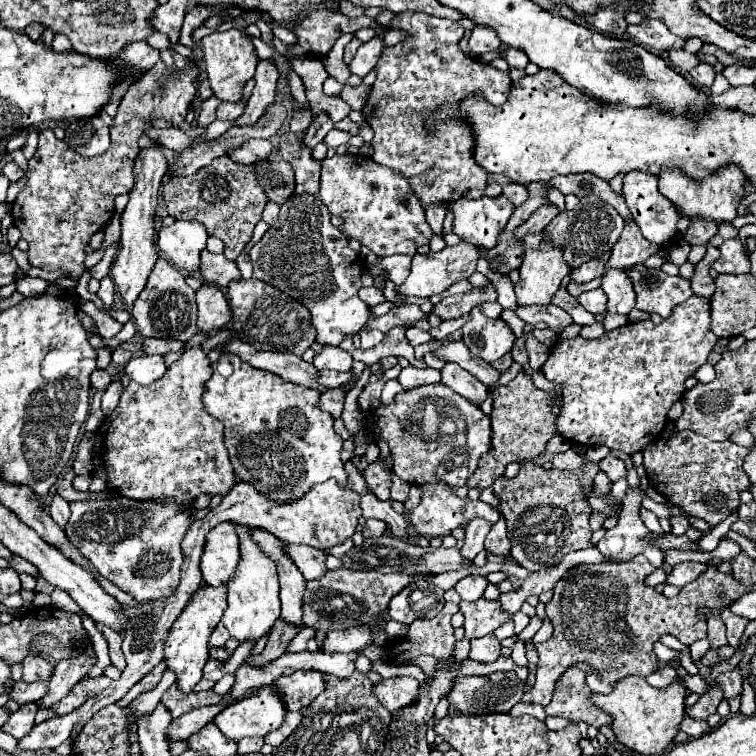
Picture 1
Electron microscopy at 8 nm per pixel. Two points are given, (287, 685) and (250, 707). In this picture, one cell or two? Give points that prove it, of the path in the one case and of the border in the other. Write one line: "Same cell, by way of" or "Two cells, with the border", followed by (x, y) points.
Two cells, with the border (271, 686), (277, 689), (278, 694), (282, 695), (282, 700), (285, 702), (285, 707), (287, 711)

